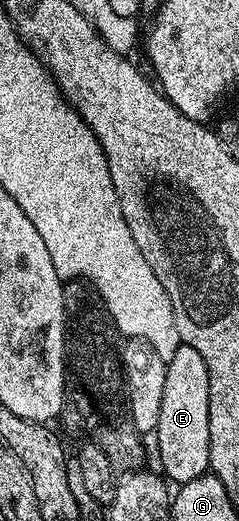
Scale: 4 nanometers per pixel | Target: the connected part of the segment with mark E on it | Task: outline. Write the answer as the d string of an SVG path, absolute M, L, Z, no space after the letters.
M181 343L171 356L171 361L165 364L165 372L167 377L163 380L163 402L159 409L159 425L155 432L157 455L161 458L160 470L164 478L180 485L187 481L195 481L195 477L209 471L211 417L207 364L196 349Z

